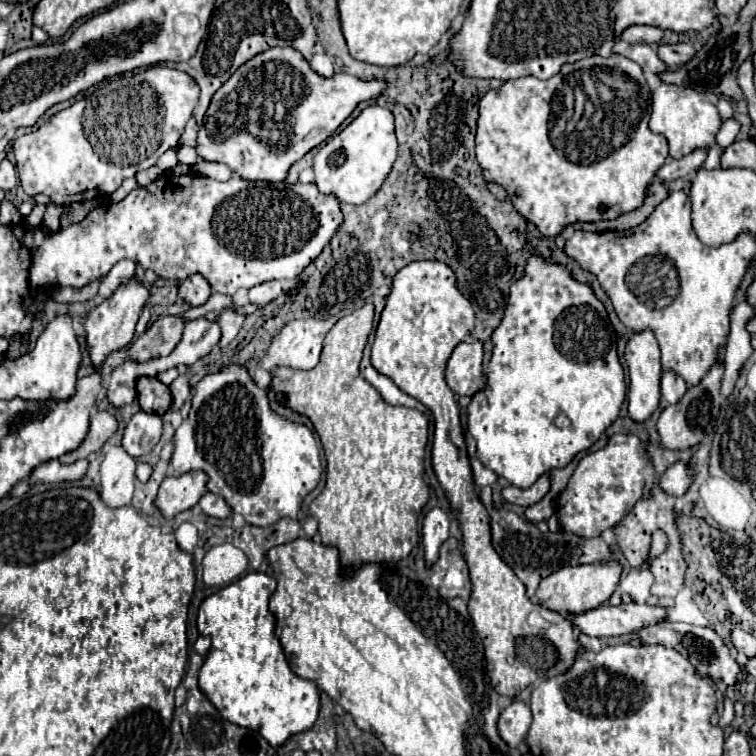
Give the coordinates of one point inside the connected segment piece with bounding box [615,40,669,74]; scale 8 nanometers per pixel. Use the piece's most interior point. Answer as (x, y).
(645, 55)

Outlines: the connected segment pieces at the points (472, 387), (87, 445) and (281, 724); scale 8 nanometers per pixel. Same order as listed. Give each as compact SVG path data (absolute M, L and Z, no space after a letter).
M461 342L447 362L445 380L457 396L473 396L483 390L487 386L483 370L483 344Z
M97 410L93 416L91 416L91 426L89 426L89 434L87 438L83 440L83 444L65 454L63 458L59 458L61 464L73 464L75 460L79 458L89 458L89 454L93 452L99 452L103 448L103 444L117 432L117 420L111 412L105 412L105 410Z
M263 572L245 574L203 600L197 630L211 638L211 650L199 672L201 692L225 720L259 732L273 748L279 748L289 736L313 728L321 696L315 682L299 678L287 664L275 634L275 616L269 610L275 588L275 578Z

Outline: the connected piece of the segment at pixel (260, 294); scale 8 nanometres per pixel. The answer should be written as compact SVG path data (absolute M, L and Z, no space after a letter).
M269 280L269 282L263 282L263 284L253 286L249 290L249 302L251 304L257 304L257 306L265 306L271 300L275 300L281 292L283 292L281 282L279 280Z

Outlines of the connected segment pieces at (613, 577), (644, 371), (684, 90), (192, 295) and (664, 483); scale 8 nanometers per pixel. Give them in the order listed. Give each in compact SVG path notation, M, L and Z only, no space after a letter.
M619 560L581 564L581 566L563 566L557 572L543 578L543 582L539 584L539 590L537 590L539 604L561 614L569 614L569 612L577 614L583 610L591 610L611 598L611 594L619 586L621 572L623 572L623 566Z
M641 330L641 332L631 332L627 346L625 346L625 360L629 368L629 416L635 422L647 420L655 408L659 406L661 392L659 392L659 378L661 378L661 362L659 362L659 348L657 348L657 338L651 330Z
M663 82L659 88L651 92L651 100L653 104L651 104L649 128L667 138L671 158L683 158L693 148L699 148L699 146L711 148L715 144L715 134L721 126L721 118L717 114L715 104L711 104L705 94L699 94L687 86Z
M191 274L179 284L179 298L191 306L201 306L211 296L211 286L201 274Z
M677 462L677 464L673 464L673 466L665 472L665 476L663 476L663 480L661 480L661 488L663 488L665 492L669 492L669 494L681 496L681 494L687 492L687 488L689 488L689 484L691 484L691 476L693 476L693 472L689 470L689 466Z

